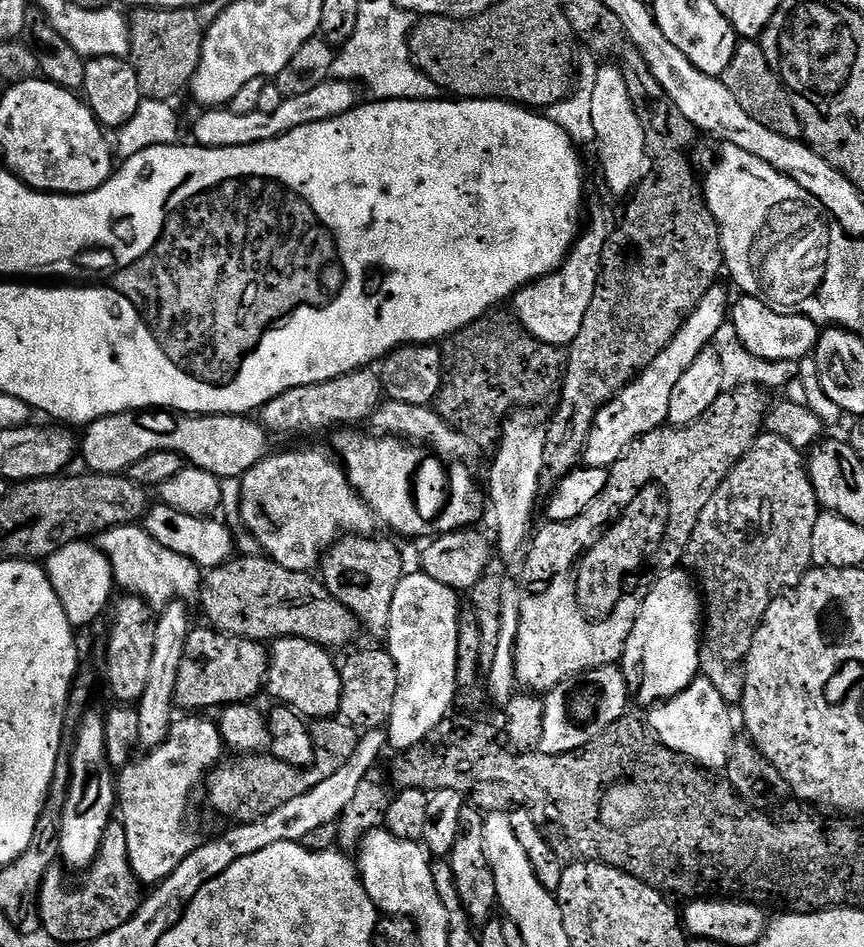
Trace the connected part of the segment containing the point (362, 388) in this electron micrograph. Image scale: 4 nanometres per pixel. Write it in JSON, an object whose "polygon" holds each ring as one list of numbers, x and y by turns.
{"polygon":[[371,367,347,372,333,380,318,382,310,386,298,386,278,394,259,409,258,416,269,433,280,436,296,436,299,432,324,432,335,424,356,426,371,421,373,414,382,403,384,388,380,384,379,371]]}

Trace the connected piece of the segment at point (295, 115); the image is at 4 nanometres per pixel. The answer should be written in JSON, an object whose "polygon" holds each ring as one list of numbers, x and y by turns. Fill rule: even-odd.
{"polygon":[[332,80,322,86,314,86,301,96,287,97,274,114,258,111,250,114,234,114,231,110,204,110,196,120,195,143,202,148,237,148,247,144,257,144,263,140,273,140,285,136,298,126,306,126,314,122,326,122,335,116,346,114,358,103,357,85,347,80]]}

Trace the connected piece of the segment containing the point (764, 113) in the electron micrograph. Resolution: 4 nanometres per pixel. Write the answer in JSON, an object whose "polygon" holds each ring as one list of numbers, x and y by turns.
{"polygon":[[744,38,737,43,734,58,730,58,730,66,726,66,722,79,726,90,734,94,735,100,742,105,742,110,746,110,746,114,750,114,750,118,762,122,762,126,770,126,770,130,786,138,798,140,803,137,804,127,794,110,792,97,770,62,766,62,766,54,755,39]]}

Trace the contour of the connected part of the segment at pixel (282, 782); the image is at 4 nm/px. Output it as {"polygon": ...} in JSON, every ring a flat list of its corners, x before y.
{"polygon":[[244,754,236,759,240,760,229,759,221,763,206,777,208,800,213,810,229,816,232,822,251,822,269,816,282,806,282,802,290,802,290,798,306,794,306,790,318,786,325,777,323,771,319,772,319,767,295,768,271,754]]}

